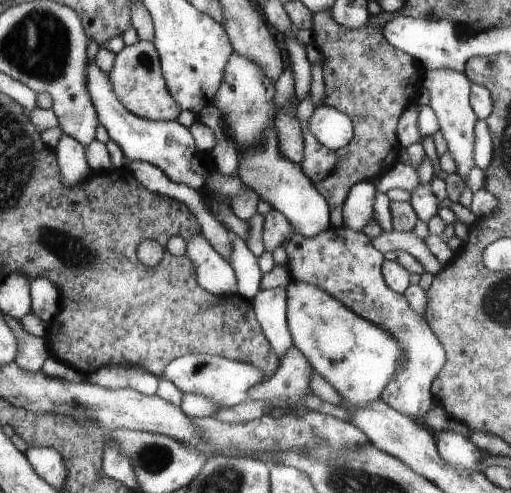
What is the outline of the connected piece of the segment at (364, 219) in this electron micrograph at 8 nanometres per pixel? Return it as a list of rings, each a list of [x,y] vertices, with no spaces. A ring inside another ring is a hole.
[[[360,181],[349,190],[343,205],[343,224],[355,231],[373,220],[374,199],[377,188],[374,181]]]

